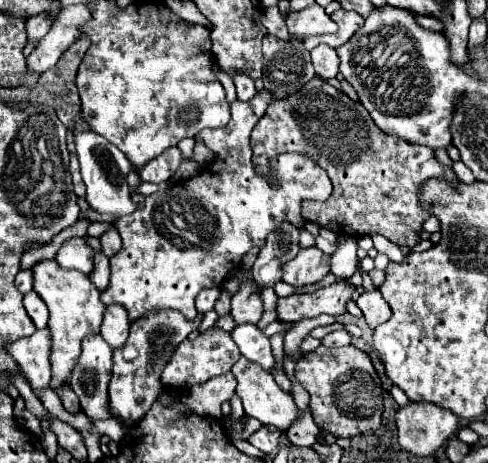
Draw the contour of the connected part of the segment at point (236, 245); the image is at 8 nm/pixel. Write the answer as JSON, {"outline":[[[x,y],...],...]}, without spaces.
{"outline":[[[267,91],[257,93],[247,103],[233,101],[227,127],[203,129],[195,137],[215,153],[215,161],[203,171],[205,177],[173,183],[163,193],[133,193],[137,211],[131,217],[113,221],[123,247],[111,257],[111,283],[101,293],[105,305],[123,305],[131,321],[157,309],[177,309],[193,321],[197,317],[195,297],[201,289],[221,287],[241,267],[243,255],[251,247],[263,247],[265,237],[283,221],[303,227],[303,199],[325,201],[331,195],[327,173],[311,159],[307,163],[307,155],[301,153],[284,153],[270,159],[277,177],[283,177],[283,187],[273,187],[255,173],[249,135],[269,103],[271,93]]]}

